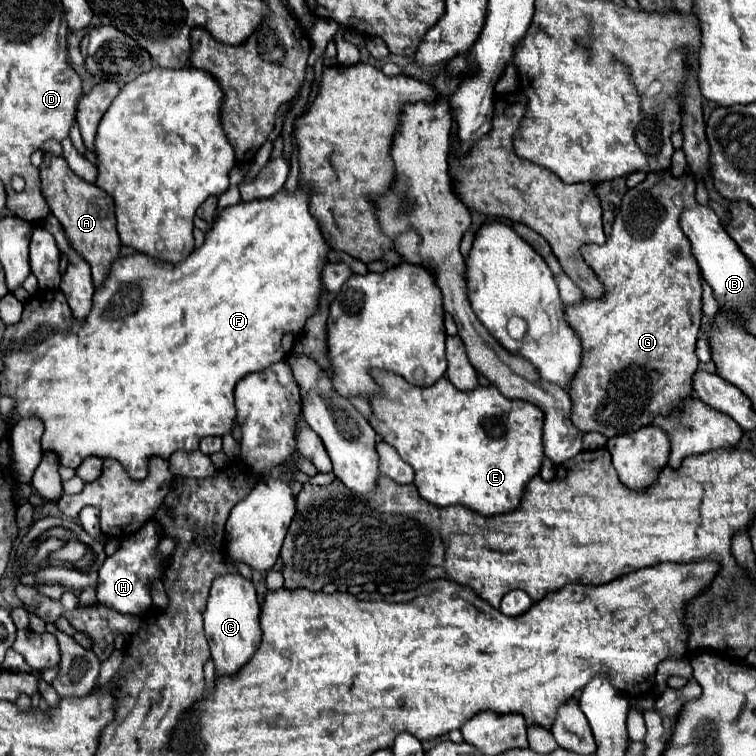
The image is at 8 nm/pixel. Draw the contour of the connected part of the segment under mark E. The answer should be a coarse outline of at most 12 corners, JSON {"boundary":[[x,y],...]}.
{"boundary":[[370,370],[368,422],[436,506],[520,504],[544,412]]}

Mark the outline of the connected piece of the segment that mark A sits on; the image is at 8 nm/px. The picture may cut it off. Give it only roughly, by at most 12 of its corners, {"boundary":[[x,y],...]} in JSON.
{"boundary":[[44,152],[42,194],[96,286],[118,258],[114,200]]}

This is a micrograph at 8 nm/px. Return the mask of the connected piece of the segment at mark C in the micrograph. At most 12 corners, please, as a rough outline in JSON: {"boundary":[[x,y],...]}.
{"boundary":[[216,578],[204,634],[216,676],[232,676],[262,640],[254,584]]}

